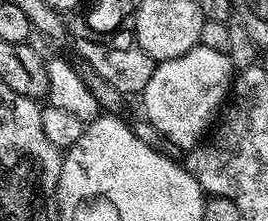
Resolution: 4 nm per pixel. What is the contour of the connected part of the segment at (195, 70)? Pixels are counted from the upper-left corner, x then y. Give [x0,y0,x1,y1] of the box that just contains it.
[144,44,235,152]

